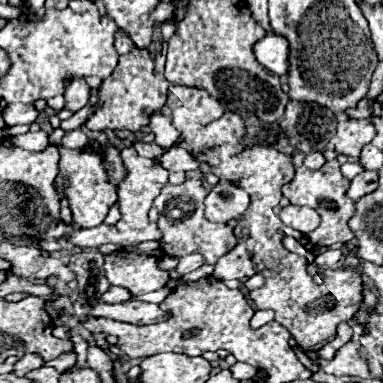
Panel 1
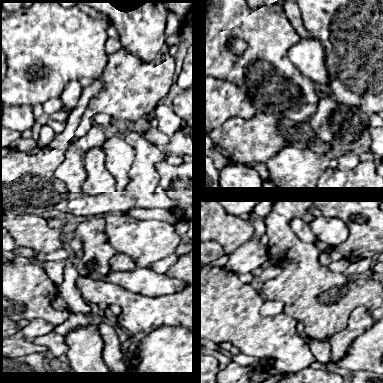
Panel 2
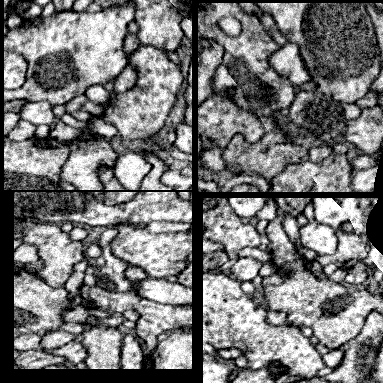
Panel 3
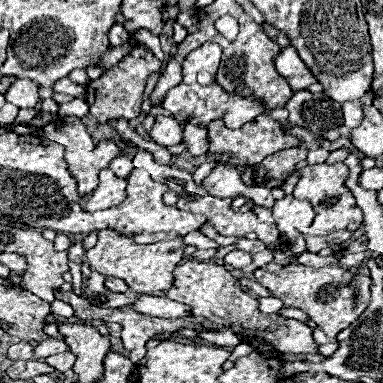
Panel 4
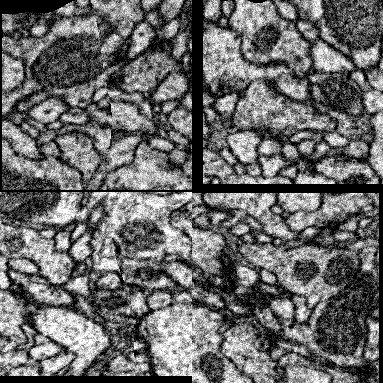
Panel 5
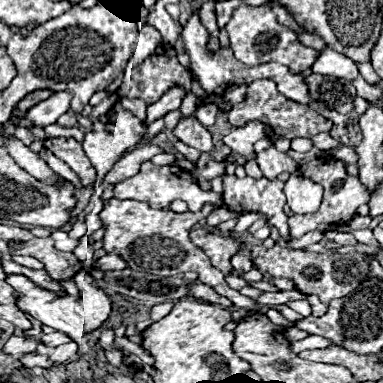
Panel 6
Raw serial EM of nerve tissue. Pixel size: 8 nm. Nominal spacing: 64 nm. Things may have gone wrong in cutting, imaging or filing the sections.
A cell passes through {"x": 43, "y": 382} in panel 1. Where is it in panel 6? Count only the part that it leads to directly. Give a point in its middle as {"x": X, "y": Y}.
{"x": 65, "y": 353}

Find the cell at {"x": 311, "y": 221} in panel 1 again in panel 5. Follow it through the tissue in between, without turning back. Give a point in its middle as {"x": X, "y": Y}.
{"x": 296, "y": 197}

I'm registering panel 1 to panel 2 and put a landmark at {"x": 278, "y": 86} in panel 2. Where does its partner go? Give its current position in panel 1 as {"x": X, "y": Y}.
{"x": 252, "y": 85}

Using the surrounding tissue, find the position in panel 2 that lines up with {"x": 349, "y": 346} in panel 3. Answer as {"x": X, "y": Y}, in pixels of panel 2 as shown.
{"x": 337, "y": 336}

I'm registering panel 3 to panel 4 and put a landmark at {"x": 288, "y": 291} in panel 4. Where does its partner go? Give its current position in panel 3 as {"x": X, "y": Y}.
{"x": 294, "y": 302}

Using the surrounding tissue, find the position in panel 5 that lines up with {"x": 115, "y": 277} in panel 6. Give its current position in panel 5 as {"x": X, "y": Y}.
{"x": 112, "y": 297}

